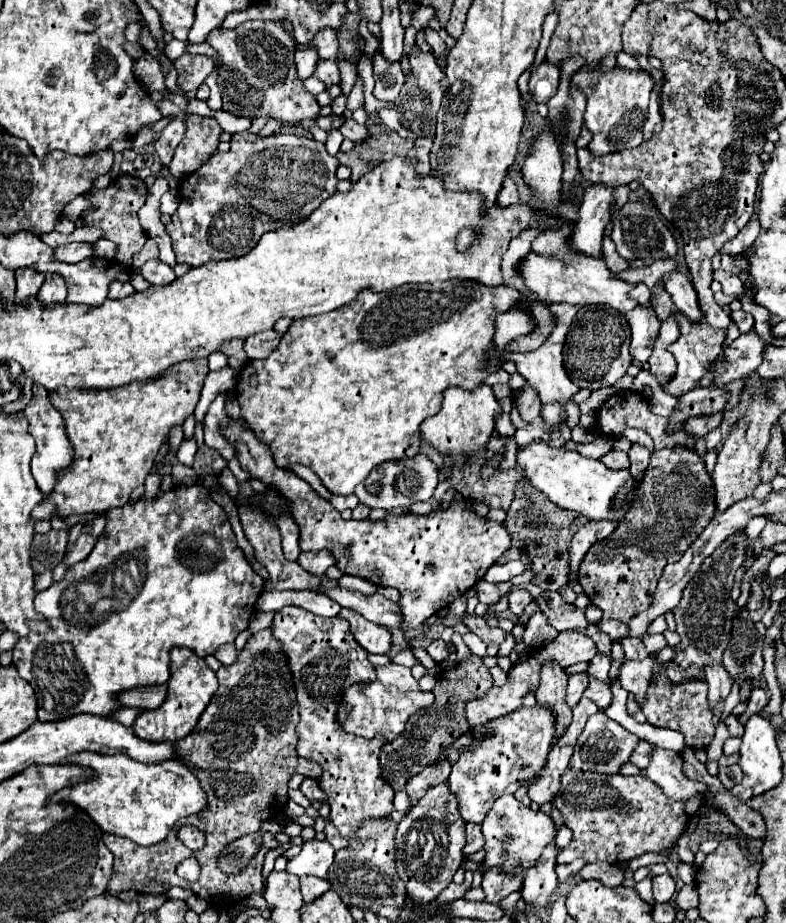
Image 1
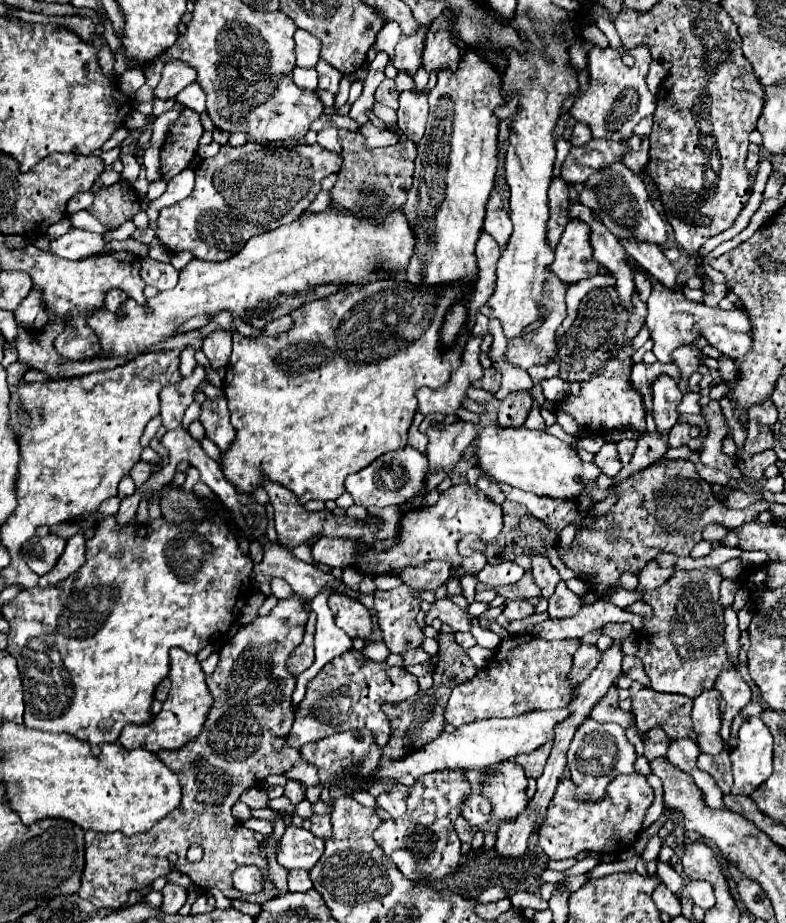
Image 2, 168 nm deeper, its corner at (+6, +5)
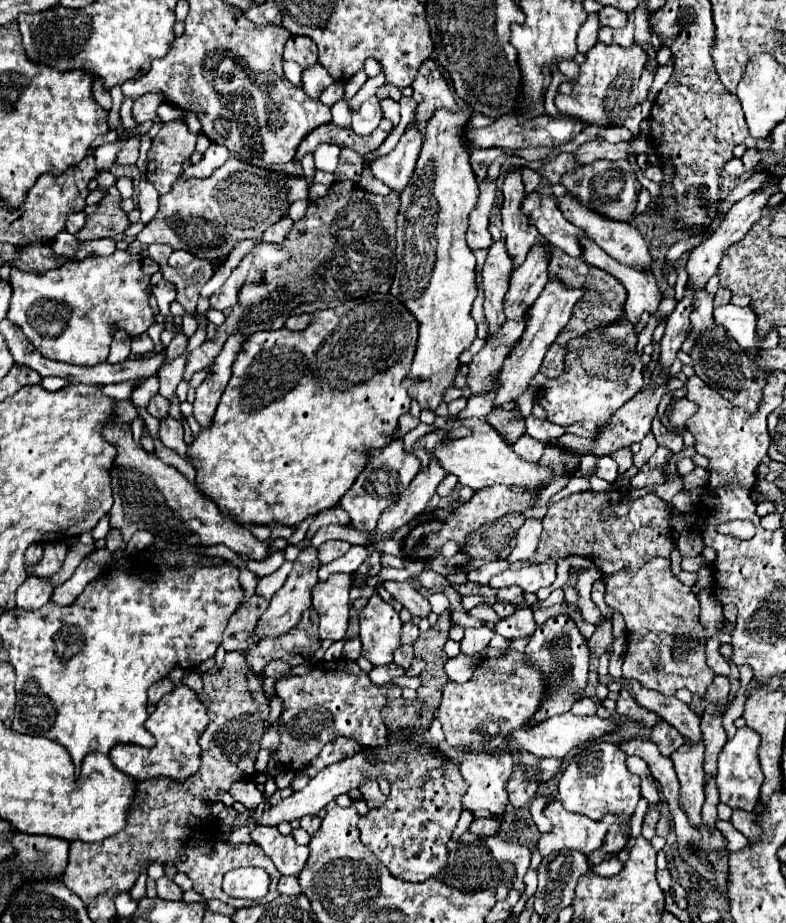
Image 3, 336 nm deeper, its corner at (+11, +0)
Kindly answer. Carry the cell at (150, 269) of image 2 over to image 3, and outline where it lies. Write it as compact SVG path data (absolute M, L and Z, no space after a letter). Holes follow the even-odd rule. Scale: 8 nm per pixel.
M159 281L155 287L153 287L153 295L157 299L157 305L159 305L159 311L163 315L169 315L169 305L171 301L175 301L175 285L169 283L169 281Z

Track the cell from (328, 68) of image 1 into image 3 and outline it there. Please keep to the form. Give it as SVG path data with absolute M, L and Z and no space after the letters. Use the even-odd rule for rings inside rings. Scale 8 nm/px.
M319 63L313 65L313 67L307 67L303 71L303 77L301 77L301 87L313 99L319 99L319 95L323 93L323 89L329 87L331 83L333 83L333 79L329 79L329 73Z

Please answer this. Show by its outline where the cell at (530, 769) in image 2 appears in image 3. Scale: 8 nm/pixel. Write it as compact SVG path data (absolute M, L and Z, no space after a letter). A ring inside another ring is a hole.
M515 767L513 769L513 775L509 777L509 783L505 785L505 791L509 795L509 803L515 809L525 807L535 797L537 785L539 785L537 781L525 781L525 773L519 767Z

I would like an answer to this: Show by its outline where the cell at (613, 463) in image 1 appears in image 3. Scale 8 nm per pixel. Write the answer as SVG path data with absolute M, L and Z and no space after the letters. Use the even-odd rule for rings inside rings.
M611 457L597 459L597 473L595 475L605 479L605 481L609 481L609 483L613 483L617 479L617 475L619 475L617 473L617 463Z

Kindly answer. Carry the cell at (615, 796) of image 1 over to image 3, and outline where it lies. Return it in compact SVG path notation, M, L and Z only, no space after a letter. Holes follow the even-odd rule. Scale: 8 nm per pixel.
M551 801L545 807L545 817L551 819L553 831L539 837L539 853L547 857L551 851L577 849L591 853L605 843L607 827L615 821L613 815L605 815L603 821L591 821L581 813L569 813L559 801Z

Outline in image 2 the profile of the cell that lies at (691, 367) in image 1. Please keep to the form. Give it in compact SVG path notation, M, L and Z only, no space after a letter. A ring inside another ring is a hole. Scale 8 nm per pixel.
M660 282L652 284L652 294L646 302L648 306L648 318L646 318L646 326L652 334L652 342L654 342L654 354L658 358L658 362L674 362L672 360L672 352L678 346L684 344L694 344L700 338L702 328L706 326L716 326L722 324L724 328L728 328L730 332L750 332L750 322L748 322L748 314L746 310L720 310L720 308L710 308L706 304L700 302L690 302L686 300L686 296L682 294L682 290L670 290L666 286L662 286Z

